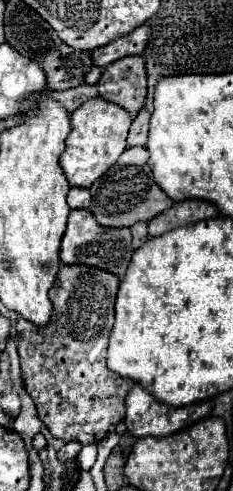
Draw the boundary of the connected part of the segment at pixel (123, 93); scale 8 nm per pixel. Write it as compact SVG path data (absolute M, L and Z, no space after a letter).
M130 55L106 67L98 81L100 97L124 107L132 117L146 101L146 67L140 55Z

